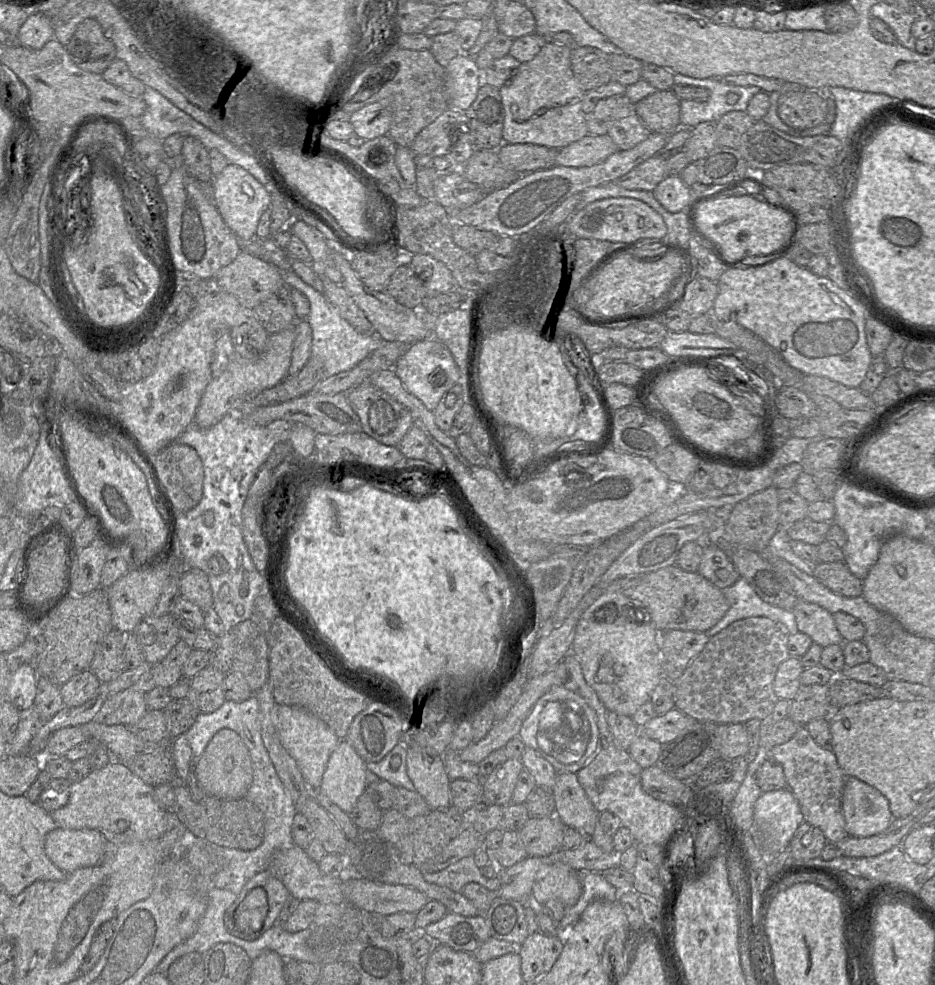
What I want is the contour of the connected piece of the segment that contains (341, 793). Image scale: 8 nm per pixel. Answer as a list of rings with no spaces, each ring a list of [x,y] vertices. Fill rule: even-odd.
[[[341,739],[329,757],[319,791],[350,813],[367,785],[366,761],[346,739]]]

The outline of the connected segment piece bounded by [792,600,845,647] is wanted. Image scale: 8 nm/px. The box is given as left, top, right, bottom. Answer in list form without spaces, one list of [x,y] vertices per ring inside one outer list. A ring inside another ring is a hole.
[[[798,600],[792,612],[798,630],[807,634],[819,646],[842,645],[845,642],[835,625],[833,615],[821,606]]]

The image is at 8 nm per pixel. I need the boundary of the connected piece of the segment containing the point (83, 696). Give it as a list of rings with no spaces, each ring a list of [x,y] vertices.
[[[85,670],[60,686],[64,707],[79,707],[91,700],[99,689],[101,682],[92,673]]]

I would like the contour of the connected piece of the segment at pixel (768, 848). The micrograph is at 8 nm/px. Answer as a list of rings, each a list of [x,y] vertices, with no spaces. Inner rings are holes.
[[[788,789],[762,792],[754,805],[751,835],[766,856],[782,852],[804,822],[799,803]]]

